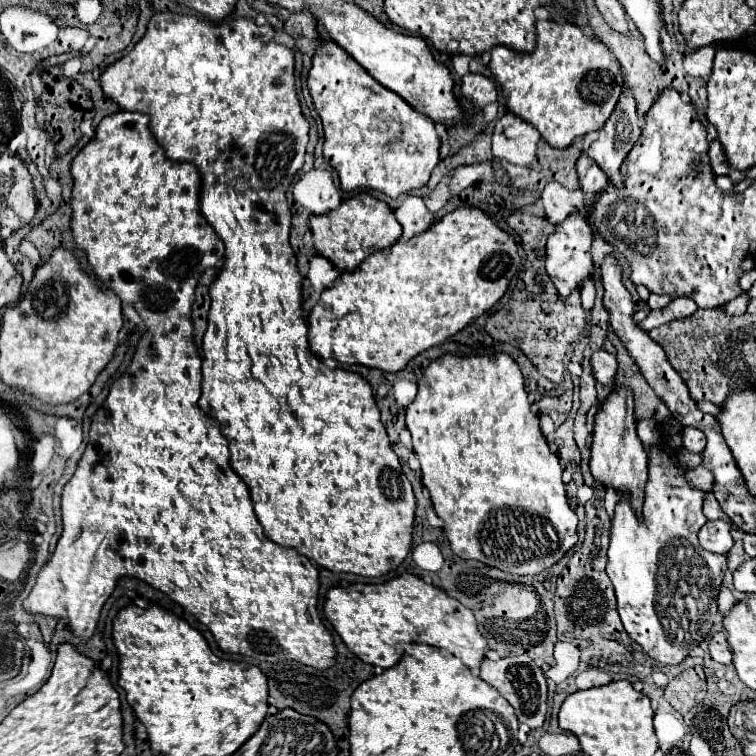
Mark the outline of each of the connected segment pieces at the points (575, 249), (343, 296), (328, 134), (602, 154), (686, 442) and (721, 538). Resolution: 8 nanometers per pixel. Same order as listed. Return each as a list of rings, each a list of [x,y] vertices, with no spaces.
[[[571,214],[561,224],[557,224],[555,232],[547,238],[545,270],[547,270],[549,278],[553,280],[561,300],[565,300],[571,292],[583,288],[583,282],[593,274],[595,264],[591,258],[591,242],[593,242],[593,234],[591,234],[589,222],[583,214]]]
[[[457,208],[411,240],[397,242],[393,248],[367,256],[361,266],[353,272],[343,272],[325,288],[307,316],[309,348],[323,360],[333,358],[341,364],[361,364],[383,372],[399,372],[413,356],[439,346],[493,308],[507,292],[507,286],[521,264],[523,260],[515,240],[497,228],[487,214],[477,208]]]
[[[321,26],[319,30],[321,48],[313,56],[307,84],[323,122],[323,156],[337,170],[341,190],[371,188],[395,200],[405,192],[423,188],[439,162],[441,140],[435,122],[409,108],[403,98],[379,86],[379,82],[335,44]]]
[[[623,90],[619,104],[609,116],[607,124],[599,130],[599,138],[587,148],[587,156],[605,172],[607,180],[615,186],[623,186],[623,176],[619,172],[625,156],[631,152],[639,140],[639,118],[635,110],[635,100],[627,90]]]
[[[683,428],[683,446],[689,452],[703,452],[703,448],[705,448],[703,432],[695,430],[695,428]]]
[[[715,520],[715,522],[707,522],[701,530],[699,530],[699,542],[705,550],[715,552],[715,554],[727,554],[733,546],[733,538],[731,538],[731,524],[725,520]]]

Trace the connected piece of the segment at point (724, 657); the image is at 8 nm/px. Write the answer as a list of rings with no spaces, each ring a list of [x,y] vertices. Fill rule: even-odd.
[[[717,632],[709,638],[709,654],[719,664],[731,664],[731,652],[727,652],[727,640],[723,640],[723,632]]]

